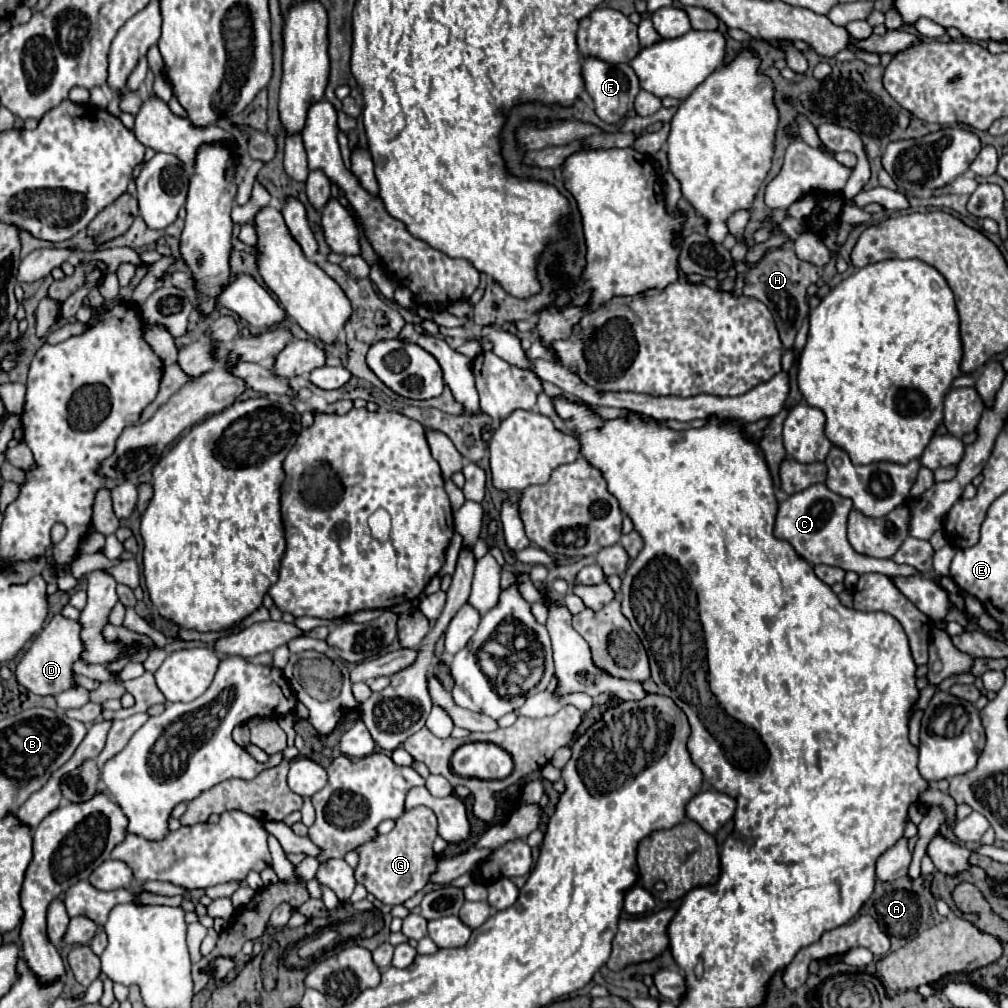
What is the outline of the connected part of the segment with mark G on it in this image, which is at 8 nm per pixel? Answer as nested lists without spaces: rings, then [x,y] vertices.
[[[414,807],[406,811],[388,835],[378,835],[356,849],[360,857],[358,867],[354,869],[356,883],[364,885],[368,893],[384,905],[402,905],[414,897],[426,887],[438,869],[438,857],[432,849],[432,843],[438,837],[436,825],[436,815],[428,807]]]

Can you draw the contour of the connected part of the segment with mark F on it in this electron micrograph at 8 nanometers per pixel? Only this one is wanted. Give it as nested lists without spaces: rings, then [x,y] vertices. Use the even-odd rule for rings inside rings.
[[[584,57],[582,61],[582,77],[584,77],[584,89],[590,95],[594,103],[596,115],[606,123],[616,123],[620,117],[624,117],[634,107],[634,97],[638,95],[638,77],[634,69],[628,63],[608,63],[598,57]]]

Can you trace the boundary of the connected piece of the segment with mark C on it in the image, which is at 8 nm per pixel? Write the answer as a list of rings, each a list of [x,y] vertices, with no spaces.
[[[824,483],[810,485],[808,489],[790,495],[780,503],[776,515],[774,533],[778,539],[788,541],[798,557],[806,559],[810,565],[834,565],[844,571],[854,571],[858,575],[864,573],[882,573],[882,575],[916,575],[914,569],[906,565],[896,565],[892,559],[874,559],[856,553],[846,539],[846,521],[852,509],[852,501],[848,497],[840,497],[832,493]]]

